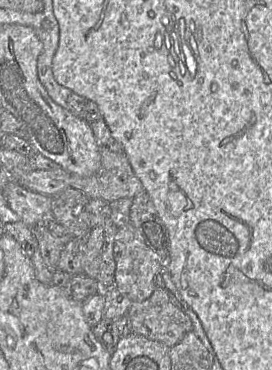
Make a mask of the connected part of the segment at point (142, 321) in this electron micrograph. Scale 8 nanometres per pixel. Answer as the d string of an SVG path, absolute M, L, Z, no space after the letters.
M158 286L146 300L132 302L126 316L130 333L161 342L169 348L193 330L190 317Z

